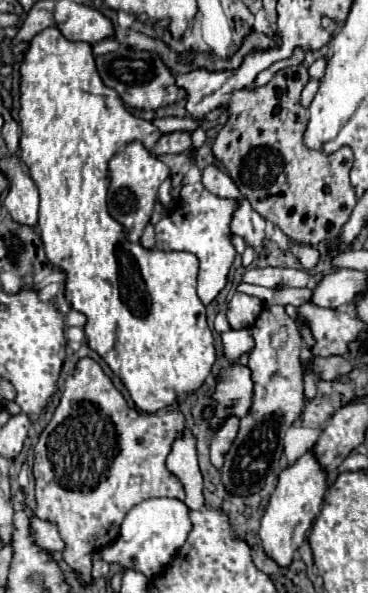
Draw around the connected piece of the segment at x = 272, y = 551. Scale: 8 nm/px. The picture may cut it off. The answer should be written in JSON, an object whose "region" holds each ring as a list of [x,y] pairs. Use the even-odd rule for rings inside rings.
{"region":[[[309,450],[303,458],[299,458],[293,466],[285,468],[279,474],[277,488],[269,500],[265,516],[261,518],[259,538],[265,554],[273,558],[281,568],[287,568],[293,560],[293,552],[305,542],[307,530],[311,528],[315,516],[321,512],[323,496],[325,496],[325,470],[315,460],[313,450]]]}

